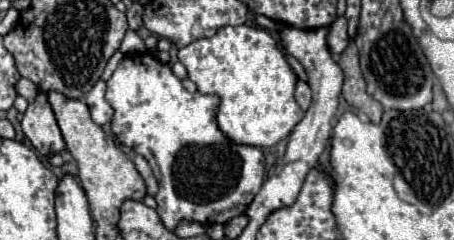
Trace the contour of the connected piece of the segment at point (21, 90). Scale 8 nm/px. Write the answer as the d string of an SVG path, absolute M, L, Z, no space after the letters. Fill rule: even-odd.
M21 79L21 81L17 83L17 93L19 93L21 97L25 97L29 103L33 103L33 99L35 99L37 93L39 93L39 87L33 85L29 79Z

